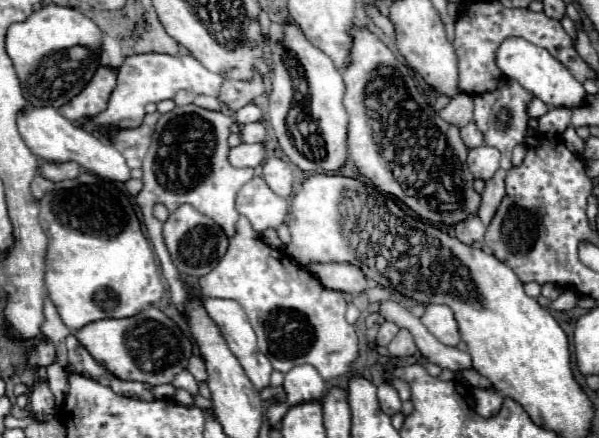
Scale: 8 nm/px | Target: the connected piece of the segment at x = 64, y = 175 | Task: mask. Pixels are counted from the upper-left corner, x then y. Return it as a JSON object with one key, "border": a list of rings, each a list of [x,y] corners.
{"border":[[[46,161],[40,169],[38,169],[38,175],[50,179],[52,183],[58,183],[58,181],[66,181],[66,179],[74,179],[78,177],[80,173],[80,167],[72,161],[68,163],[54,163],[54,161]]]}

